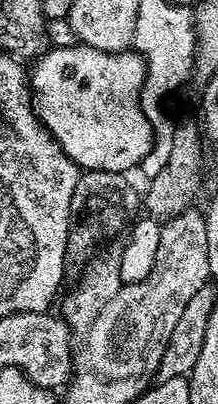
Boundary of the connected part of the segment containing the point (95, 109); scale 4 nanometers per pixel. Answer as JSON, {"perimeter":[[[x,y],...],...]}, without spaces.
{"perimeter":[[[82,45],[69,48],[51,47],[46,54],[34,60],[33,66],[35,68],[32,71],[30,68],[29,71],[33,110],[40,123],[59,144],[59,148],[80,169],[127,173],[130,172],[130,167],[146,160],[153,142],[153,128],[139,104],[145,78],[142,55],[131,49],[111,55],[107,51],[98,51]]]}

